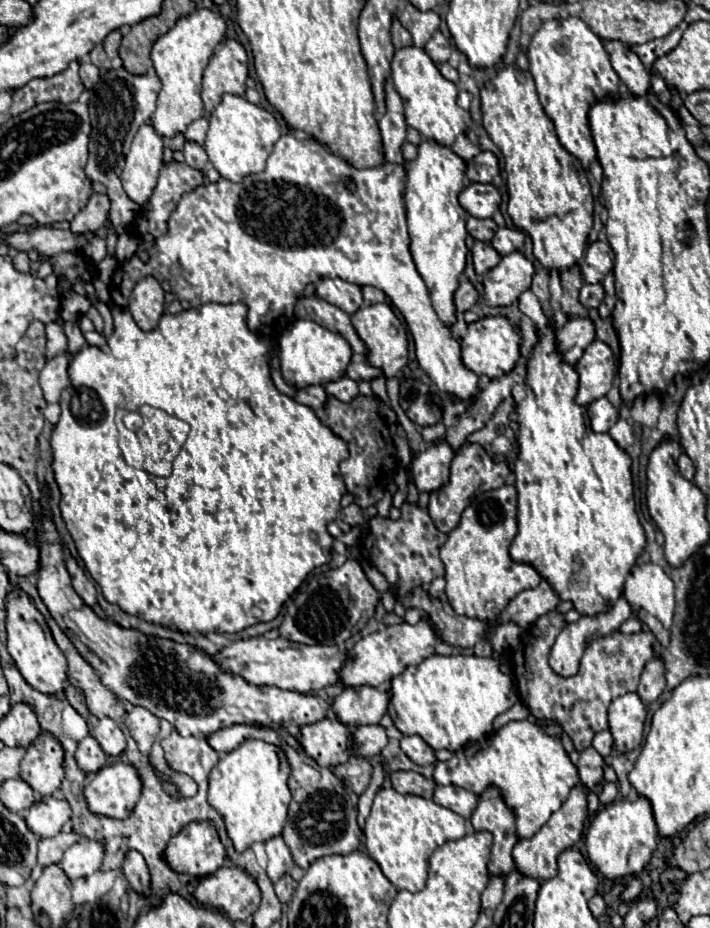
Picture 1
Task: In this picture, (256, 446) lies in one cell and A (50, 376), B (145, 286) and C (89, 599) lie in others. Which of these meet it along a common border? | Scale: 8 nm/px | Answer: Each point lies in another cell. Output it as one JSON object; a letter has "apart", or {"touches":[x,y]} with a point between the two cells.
{"A":{"touches":[68,375]},"B":{"touches":[139,326]},"C":{"touches":[90,577]}}

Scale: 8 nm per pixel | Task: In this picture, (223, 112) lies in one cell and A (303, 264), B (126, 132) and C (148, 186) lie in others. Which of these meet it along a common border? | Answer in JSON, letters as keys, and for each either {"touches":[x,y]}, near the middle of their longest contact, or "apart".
{"A":{"touches":[255,172]},"B":"apart","C":"apart"}

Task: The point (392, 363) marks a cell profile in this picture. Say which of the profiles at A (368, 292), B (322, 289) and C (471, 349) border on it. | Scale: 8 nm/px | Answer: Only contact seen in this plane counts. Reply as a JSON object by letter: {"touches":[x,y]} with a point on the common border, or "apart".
{"A":{"touches":[373,303]},"B":{"touches":[357,310]},"C":"apart"}

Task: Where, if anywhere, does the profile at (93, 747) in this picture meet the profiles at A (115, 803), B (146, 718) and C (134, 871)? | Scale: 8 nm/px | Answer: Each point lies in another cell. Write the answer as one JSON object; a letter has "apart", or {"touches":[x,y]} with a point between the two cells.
{"A":{"touches":[97,771]},"B":"apart","C":"apart"}

